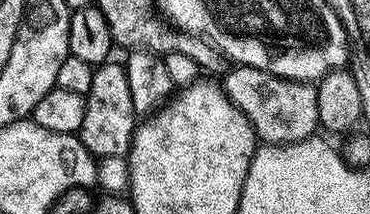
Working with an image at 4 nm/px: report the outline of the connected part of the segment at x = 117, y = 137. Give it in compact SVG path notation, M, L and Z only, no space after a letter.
M108 61L95 67L93 82L89 85L89 93L85 97L85 117L81 120L81 129L77 132L87 152L99 159L126 156L131 150L137 126L133 96L129 93L127 68L122 62L115 62Z

